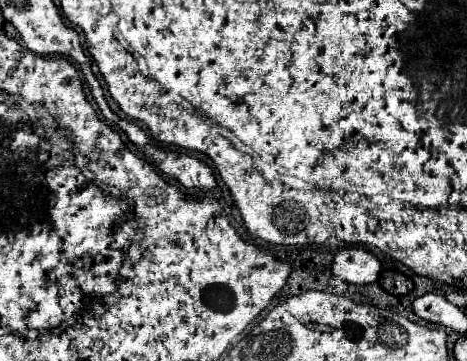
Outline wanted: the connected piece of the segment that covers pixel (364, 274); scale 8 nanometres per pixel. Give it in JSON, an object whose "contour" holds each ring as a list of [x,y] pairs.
{"contour":[[[343,249],[335,257],[333,271],[353,285],[369,285],[379,279],[381,261],[365,249]]]}

